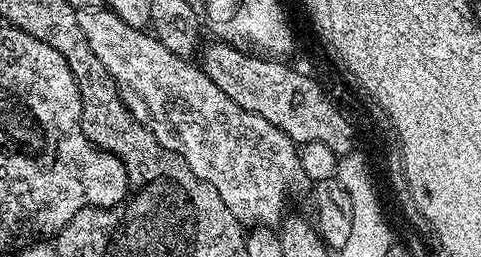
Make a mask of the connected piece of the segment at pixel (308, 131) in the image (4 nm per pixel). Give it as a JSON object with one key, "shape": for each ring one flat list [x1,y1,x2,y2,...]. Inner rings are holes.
{"shape":[[222,39,212,42,212,45,202,46,201,68,213,83,217,83,217,87,221,87,221,91,225,91,225,95,229,95,229,99,233,99,233,103,237,103,237,107,245,107,245,111,253,111,253,115,269,119,273,127,281,127,281,131,300,146,325,143,325,147,333,147,333,151,340,155,356,148,355,129,350,119,335,106,338,104,329,96,328,90,307,71,298,73,293,66,286,65,286,60,268,59]]}

